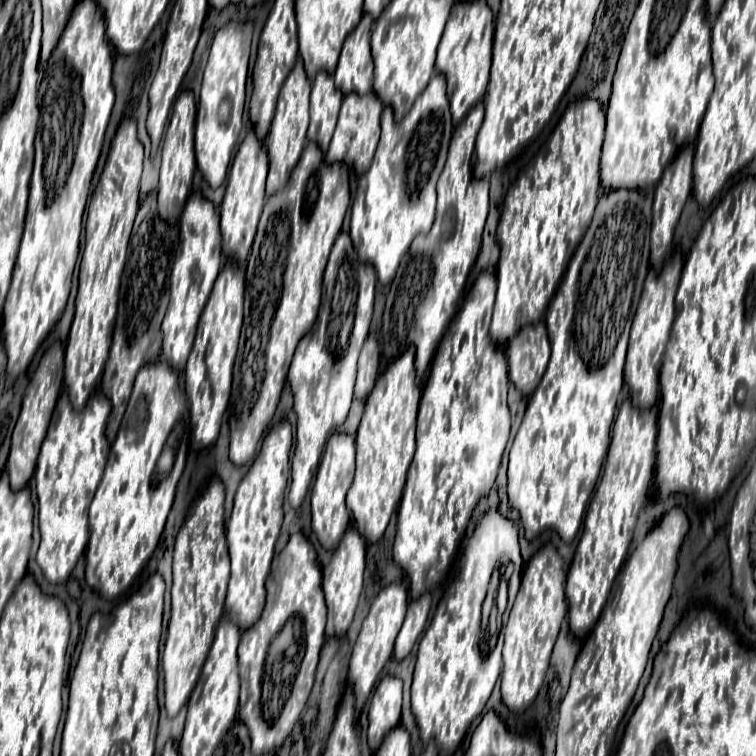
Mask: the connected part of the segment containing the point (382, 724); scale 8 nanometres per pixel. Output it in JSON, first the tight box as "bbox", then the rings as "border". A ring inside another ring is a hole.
{"bbox":[369,676,403,752],"border":[[[385,676],[377,684],[373,698],[371,698],[371,708],[369,708],[369,748],[375,752],[383,740],[383,736],[393,730],[401,722],[401,688],[403,682],[395,676]]]}

